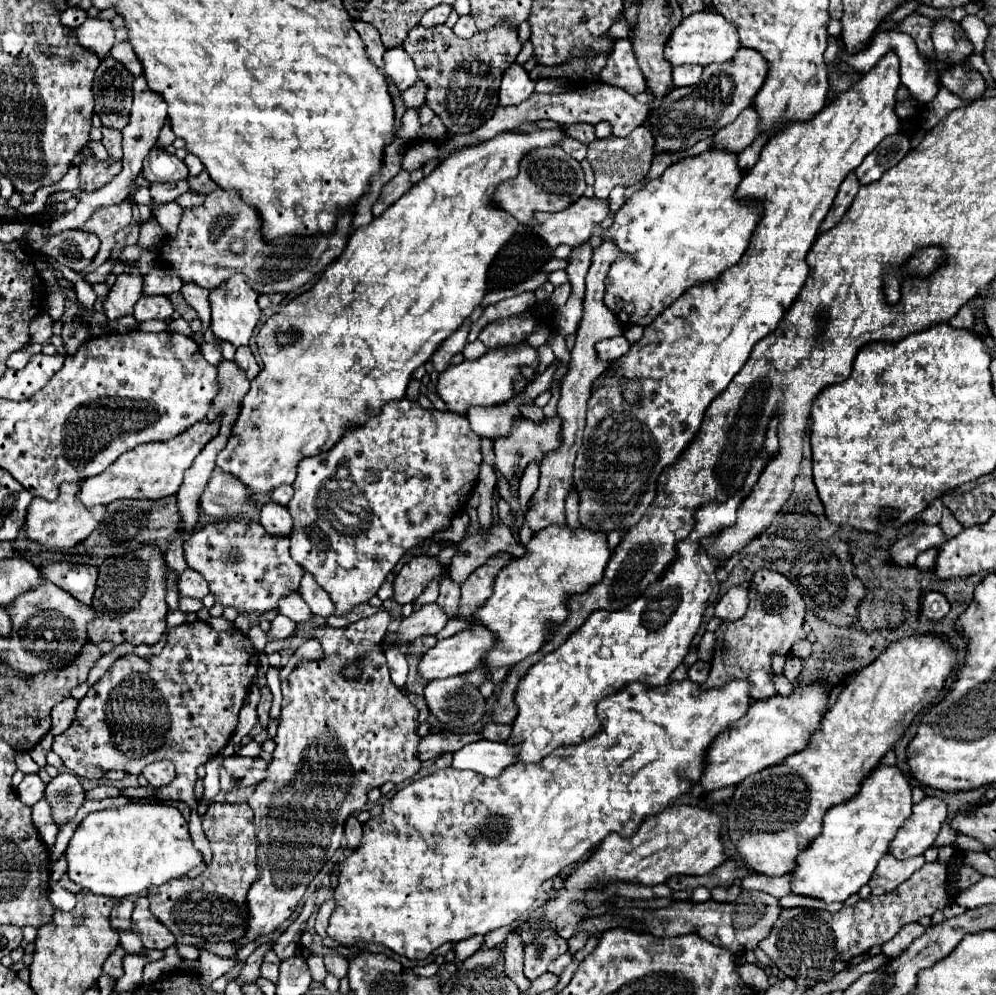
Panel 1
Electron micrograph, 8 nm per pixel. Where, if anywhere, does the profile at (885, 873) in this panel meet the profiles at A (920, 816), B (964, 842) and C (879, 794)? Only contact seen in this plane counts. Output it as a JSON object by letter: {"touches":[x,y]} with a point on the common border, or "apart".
{"A":{"touches":[903,859]},"B":"apart","C":{"touches":[875,868]}}

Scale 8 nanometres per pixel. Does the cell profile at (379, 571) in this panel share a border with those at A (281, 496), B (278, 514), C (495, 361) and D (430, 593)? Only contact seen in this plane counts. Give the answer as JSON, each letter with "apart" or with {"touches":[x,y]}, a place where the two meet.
{"A":{"touches":[292,496]},"B":{"touches":[291,518]},"C":{"touches":[457,414]},"D":"apart"}

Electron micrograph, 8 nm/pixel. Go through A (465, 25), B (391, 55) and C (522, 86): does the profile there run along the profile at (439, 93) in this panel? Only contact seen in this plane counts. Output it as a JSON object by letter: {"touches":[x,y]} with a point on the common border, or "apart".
{"A":{"touches":[461,37]},"B":{"touches":[411,60]},"C":{"touches":[501,81]}}

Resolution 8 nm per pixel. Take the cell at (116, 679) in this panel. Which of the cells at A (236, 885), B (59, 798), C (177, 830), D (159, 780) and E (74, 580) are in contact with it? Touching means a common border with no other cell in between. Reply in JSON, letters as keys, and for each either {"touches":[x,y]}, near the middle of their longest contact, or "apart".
{"A":{"touches":[207,840]},"B":{"touches":[74,774]},"C":{"touches":[192,842]},"D":{"touches":[163,759]},"E":"apart"}

